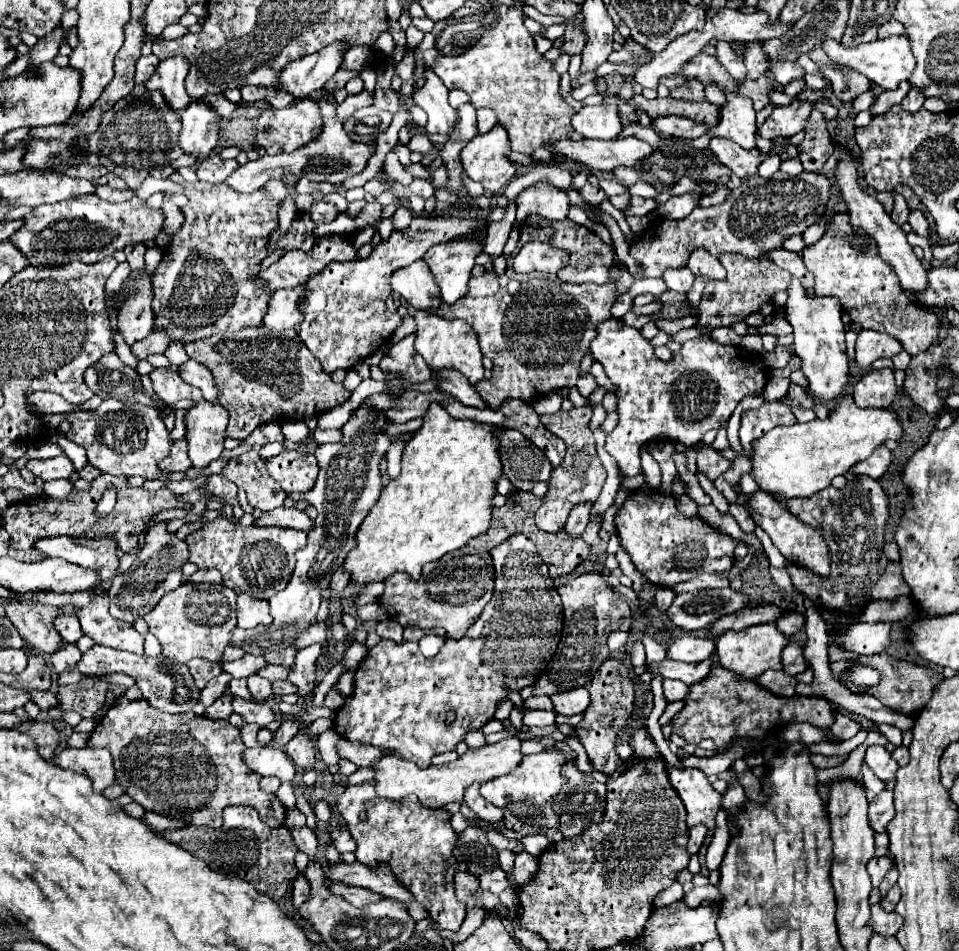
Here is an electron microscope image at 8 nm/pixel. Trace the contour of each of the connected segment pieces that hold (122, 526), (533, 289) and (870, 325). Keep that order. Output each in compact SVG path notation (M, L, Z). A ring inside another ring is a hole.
M99 475L97 479L91 481L91 489L89 491L85 491L85 493L77 491L77 499L69 499L67 503L65 503L65 499L61 499L61 501L43 499L41 505L39 505L39 501L35 501L35 505L33 505L33 499L25 499L25 501L15 503L9 509L5 509L3 515L1 515L1 523L3 523L3 529L11 535L9 555L13 559L19 559L19 561L25 561L25 563L35 563L35 561L43 559L39 553L33 551L35 541L47 539L47 537L61 537L61 535L91 537L91 539L111 537L111 539L115 539L119 543L121 551L127 553L137 545L137 537L147 527L147 523L155 515L159 515L161 511L167 511L167 509L185 509L185 511L189 511L189 509L193 509L193 505L181 501L169 489L159 489L155 493L149 493L143 487L129 487L127 485L127 477L105 477L105 475ZM109 485L113 485L117 489L117 505L113 507L113 511L109 515L101 517L96 514L95 509L101 500L103 491Z
M613 263L605 285L571 285L557 279L531 279L511 295L497 283L493 273L485 271L479 277L471 277L469 293L457 303L441 303L437 315L473 323L481 353L493 361L491 379L475 385L479 397L489 403L491 409L497 409L509 397L529 403L533 397L551 389L573 387L579 379L581 357L589 351L589 343L597 335L595 317L611 317L611 307L617 301L617 297L613 297L617 273L621 273L619 263ZM579 317L593 317L593 321L581 323L577 321Z
M847 213L833 215L825 235L817 243L803 247L801 257L815 275L815 295L839 297L843 311L863 329L887 331L903 343L903 349L909 355L927 351L931 343L937 341L939 317L909 301L889 265L877 255L875 241L865 231L853 229Z

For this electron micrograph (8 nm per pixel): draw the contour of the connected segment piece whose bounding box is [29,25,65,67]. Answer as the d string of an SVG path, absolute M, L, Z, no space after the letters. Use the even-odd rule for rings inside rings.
M59 25L57 33L49 33L49 37L43 37L37 41L35 47L31 47L29 55L31 55L31 65L29 67L37 67L45 61L53 61L53 57L59 53L59 45L65 37L65 29Z

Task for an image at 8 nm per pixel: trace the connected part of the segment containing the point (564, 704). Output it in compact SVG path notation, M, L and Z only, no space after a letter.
M585 687L561 691L561 693L551 695L551 701L555 705L555 711L561 713L561 715L585 713L585 709L589 707L589 691Z

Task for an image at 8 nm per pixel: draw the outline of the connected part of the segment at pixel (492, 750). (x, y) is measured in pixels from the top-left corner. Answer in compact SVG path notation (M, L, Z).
M507 737L495 745L485 745L481 749L469 749L465 755L447 765L431 765L427 769L419 769L415 763L409 763L399 757L381 757L375 767L375 791L379 797L401 799L405 795L415 793L425 807L445 807L448 803L463 803L466 788L473 783L486 783L501 775L511 773L521 763L521 737Z

